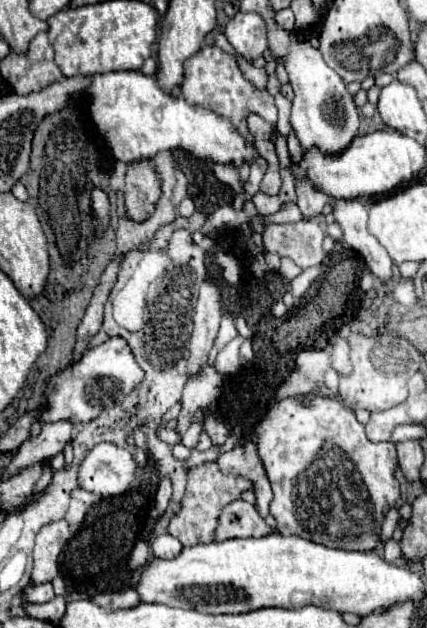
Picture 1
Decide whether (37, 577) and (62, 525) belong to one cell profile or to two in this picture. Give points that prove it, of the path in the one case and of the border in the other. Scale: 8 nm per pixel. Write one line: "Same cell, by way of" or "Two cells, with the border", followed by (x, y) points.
Same cell, by way of (44, 549), (54, 529)

